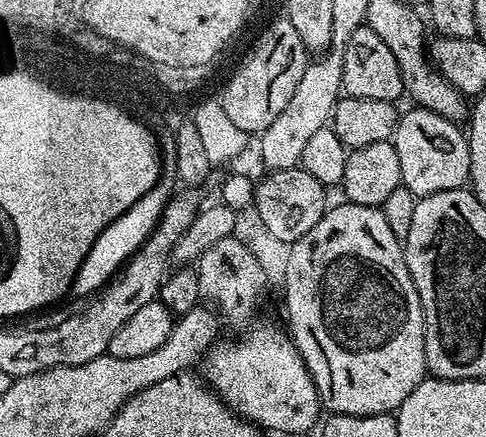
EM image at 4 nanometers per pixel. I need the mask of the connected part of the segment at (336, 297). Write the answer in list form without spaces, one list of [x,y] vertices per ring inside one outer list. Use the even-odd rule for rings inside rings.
[[[340,202],[340,205],[329,207],[324,216],[312,229],[306,230],[302,238],[298,238],[291,244],[290,259],[287,263],[286,274],[282,279],[284,285],[284,308],[288,311],[287,331],[296,344],[298,354],[306,362],[306,370],[310,370],[310,378],[314,378],[314,386],[320,395],[321,405],[329,413],[338,416],[369,416],[370,414],[395,413],[397,408],[410,398],[428,372],[426,362],[426,346],[424,345],[424,315],[422,314],[422,302],[418,298],[418,290],[414,290],[414,278],[410,278],[410,270],[406,270],[404,261],[404,245],[390,230],[383,211],[380,208],[371,208],[361,204],[349,204]]]

